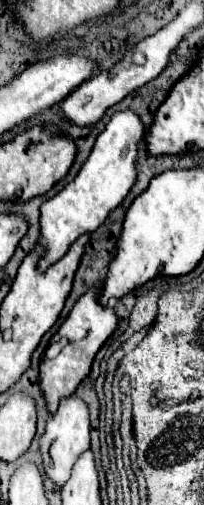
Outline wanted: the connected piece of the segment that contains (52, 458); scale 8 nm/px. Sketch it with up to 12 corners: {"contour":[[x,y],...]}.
{"contour":[[62,399],[40,437],[46,475],[56,487],[70,479],[90,449],[88,407]]}

